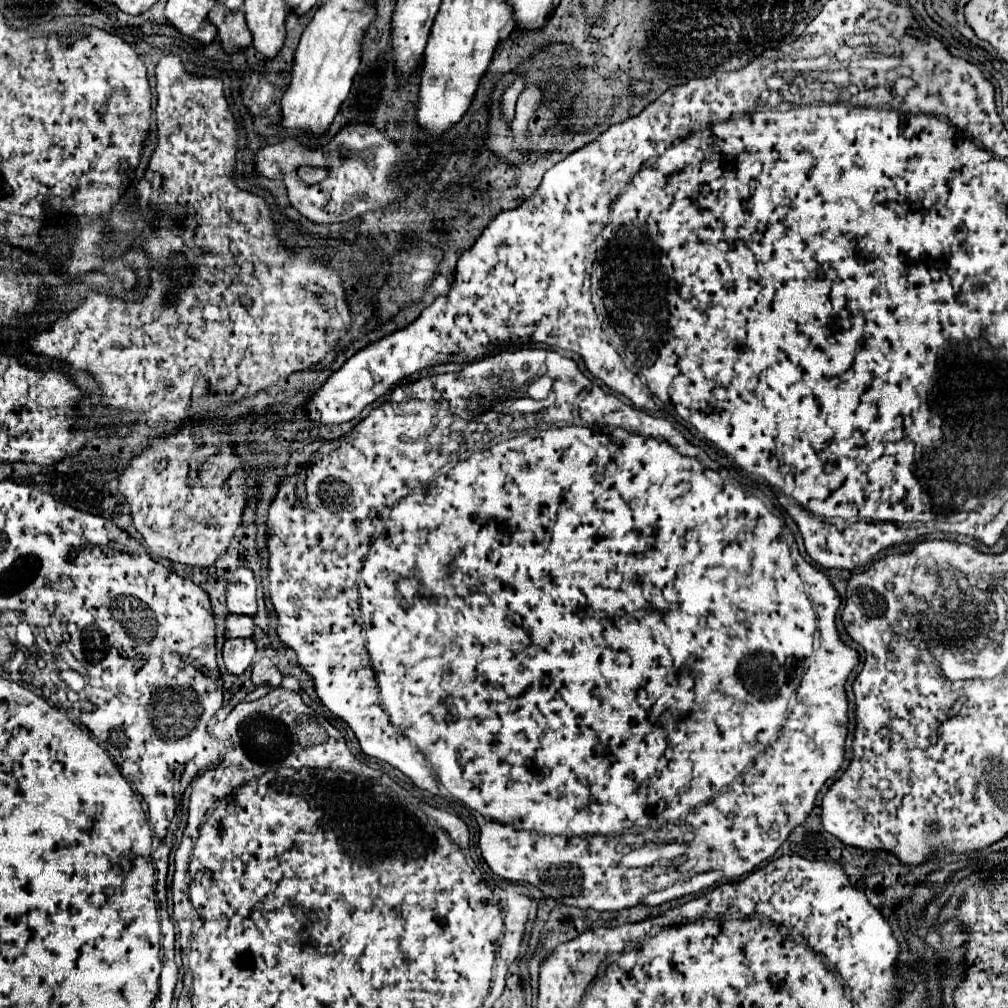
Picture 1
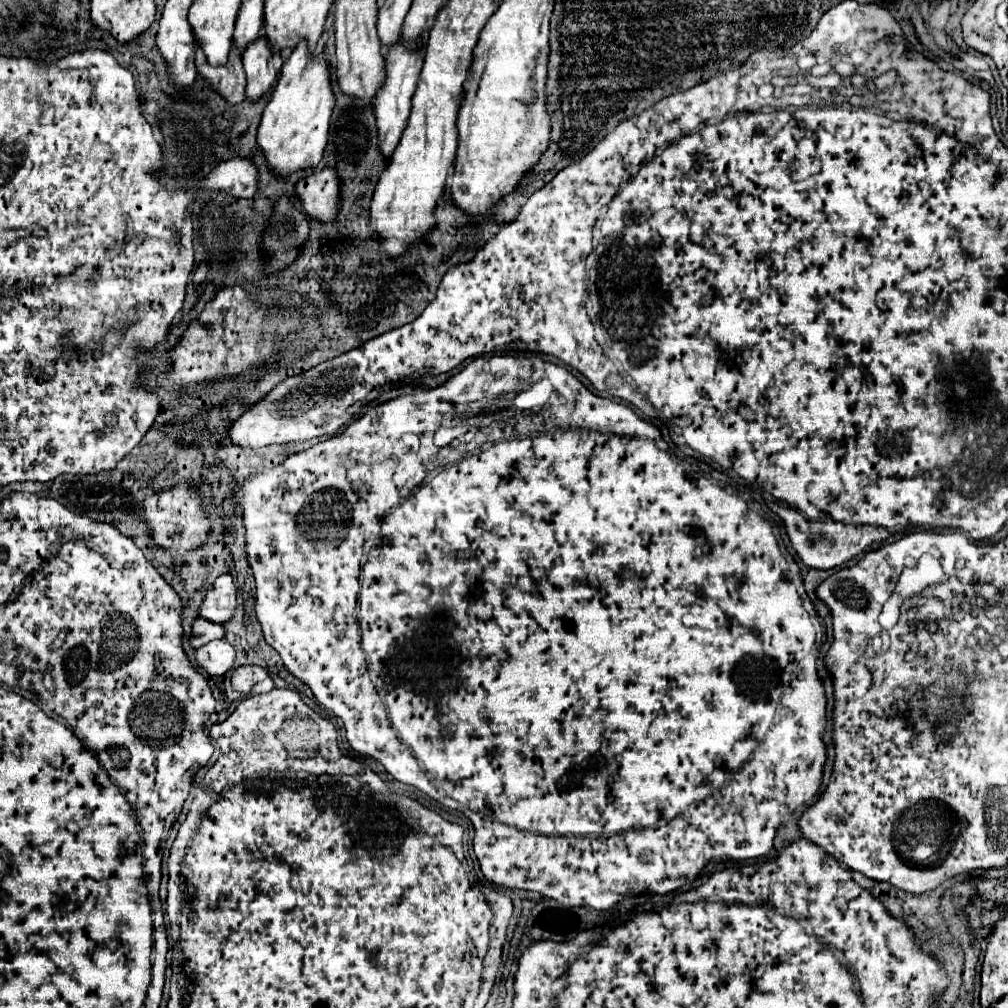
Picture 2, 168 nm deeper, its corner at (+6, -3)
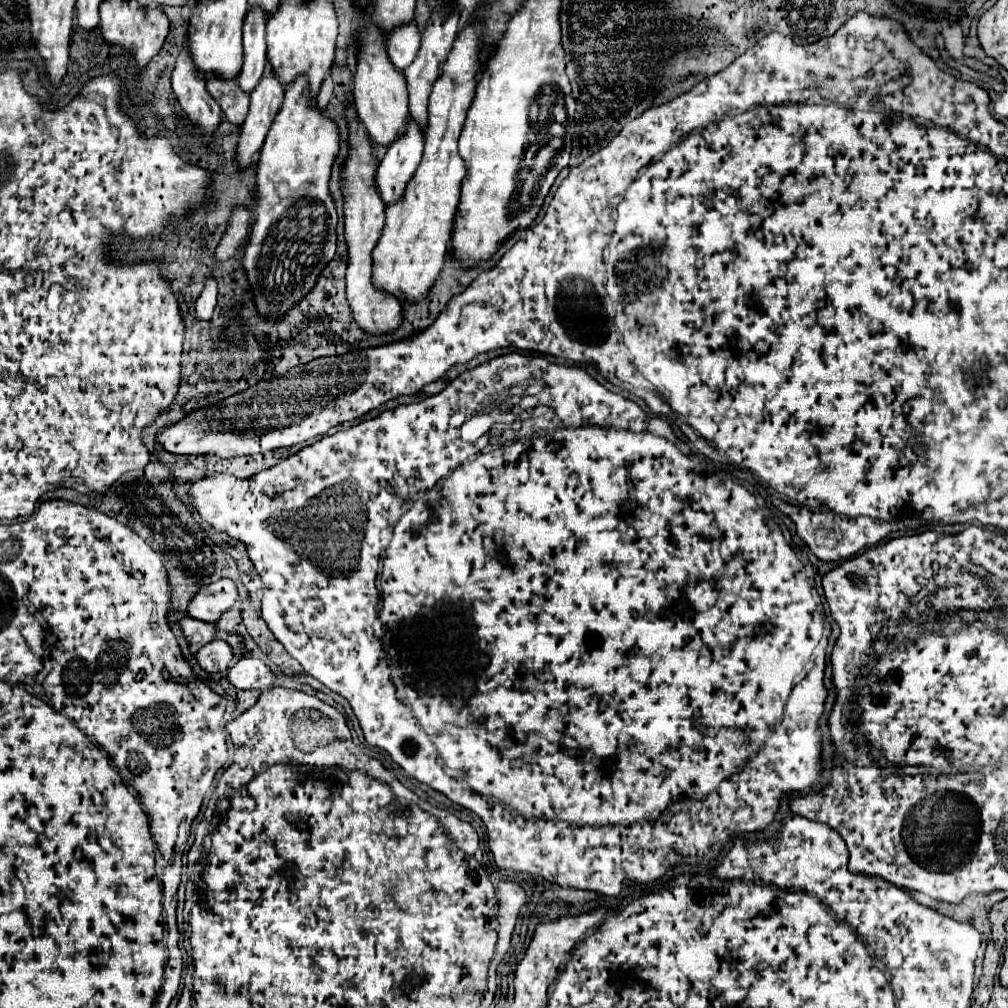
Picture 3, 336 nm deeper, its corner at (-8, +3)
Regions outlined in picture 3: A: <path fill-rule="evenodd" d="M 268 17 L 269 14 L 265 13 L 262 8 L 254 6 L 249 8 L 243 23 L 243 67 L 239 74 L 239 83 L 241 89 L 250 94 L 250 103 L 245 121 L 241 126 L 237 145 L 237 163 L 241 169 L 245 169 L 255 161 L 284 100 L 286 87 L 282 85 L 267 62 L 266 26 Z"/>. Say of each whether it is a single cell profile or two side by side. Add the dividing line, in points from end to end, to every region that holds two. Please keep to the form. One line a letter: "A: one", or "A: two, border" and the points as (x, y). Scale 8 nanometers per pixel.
A: two, border (268, 65), (250, 91), (250, 94)

